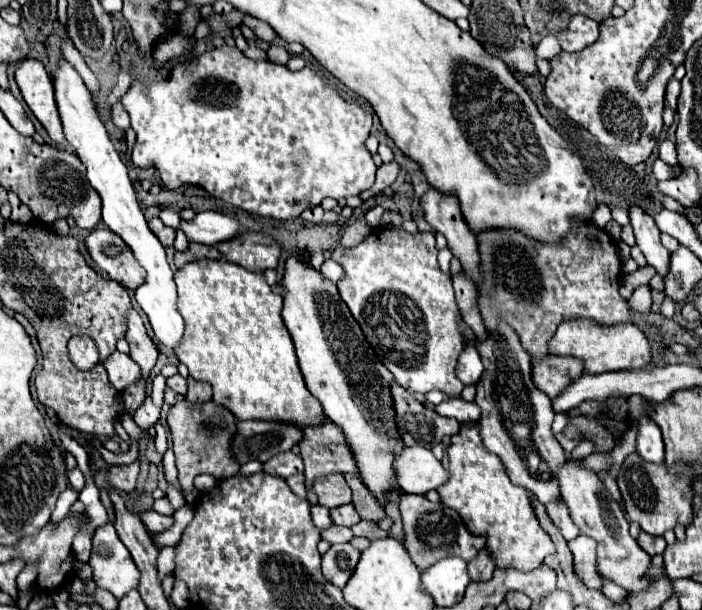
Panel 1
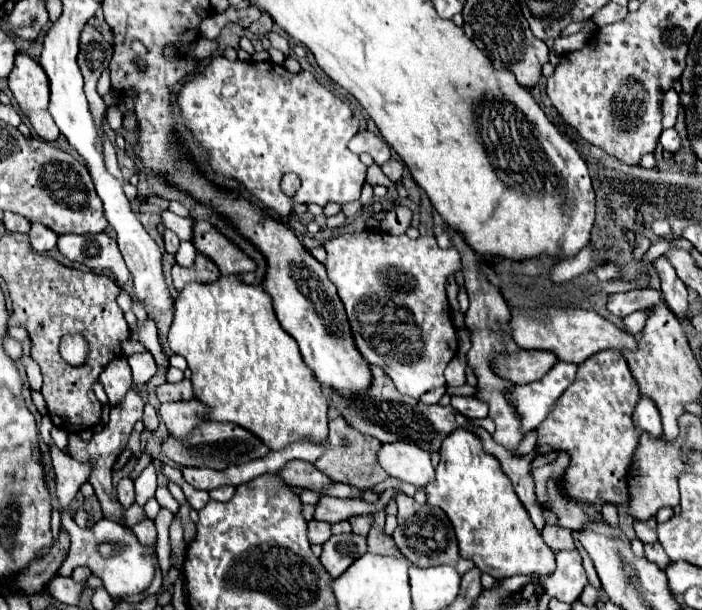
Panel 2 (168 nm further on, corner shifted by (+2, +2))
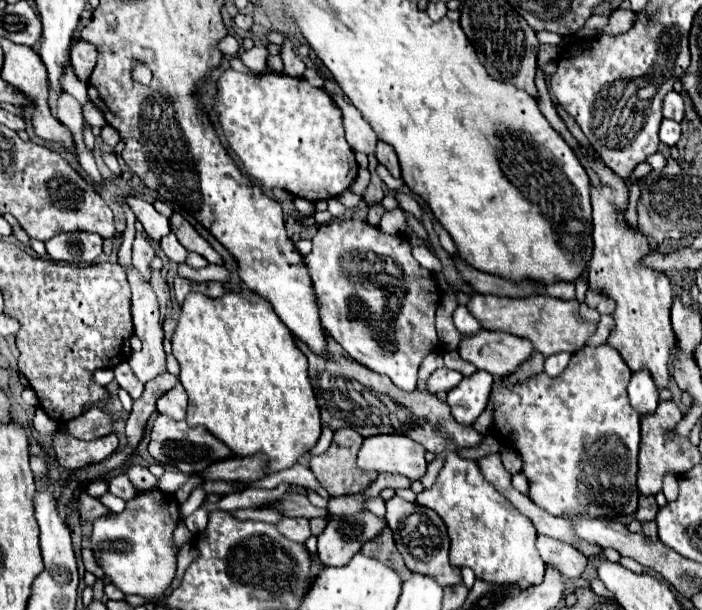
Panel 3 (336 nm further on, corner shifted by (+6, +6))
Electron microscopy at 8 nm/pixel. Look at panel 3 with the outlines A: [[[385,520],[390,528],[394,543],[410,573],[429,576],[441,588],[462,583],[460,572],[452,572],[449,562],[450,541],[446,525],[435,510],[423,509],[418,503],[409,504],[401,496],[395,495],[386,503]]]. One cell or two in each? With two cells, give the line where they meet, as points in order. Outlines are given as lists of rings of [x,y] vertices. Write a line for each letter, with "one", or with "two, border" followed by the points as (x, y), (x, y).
A: one

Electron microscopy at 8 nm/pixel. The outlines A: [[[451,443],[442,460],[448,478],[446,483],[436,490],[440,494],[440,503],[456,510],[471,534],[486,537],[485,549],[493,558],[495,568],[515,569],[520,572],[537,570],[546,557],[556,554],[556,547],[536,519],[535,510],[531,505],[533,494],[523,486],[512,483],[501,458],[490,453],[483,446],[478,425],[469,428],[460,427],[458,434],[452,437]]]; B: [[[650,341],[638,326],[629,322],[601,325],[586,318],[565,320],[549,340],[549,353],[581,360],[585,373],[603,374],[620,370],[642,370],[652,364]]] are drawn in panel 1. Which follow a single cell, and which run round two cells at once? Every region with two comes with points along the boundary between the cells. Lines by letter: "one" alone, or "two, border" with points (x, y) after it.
A: one
B: one

